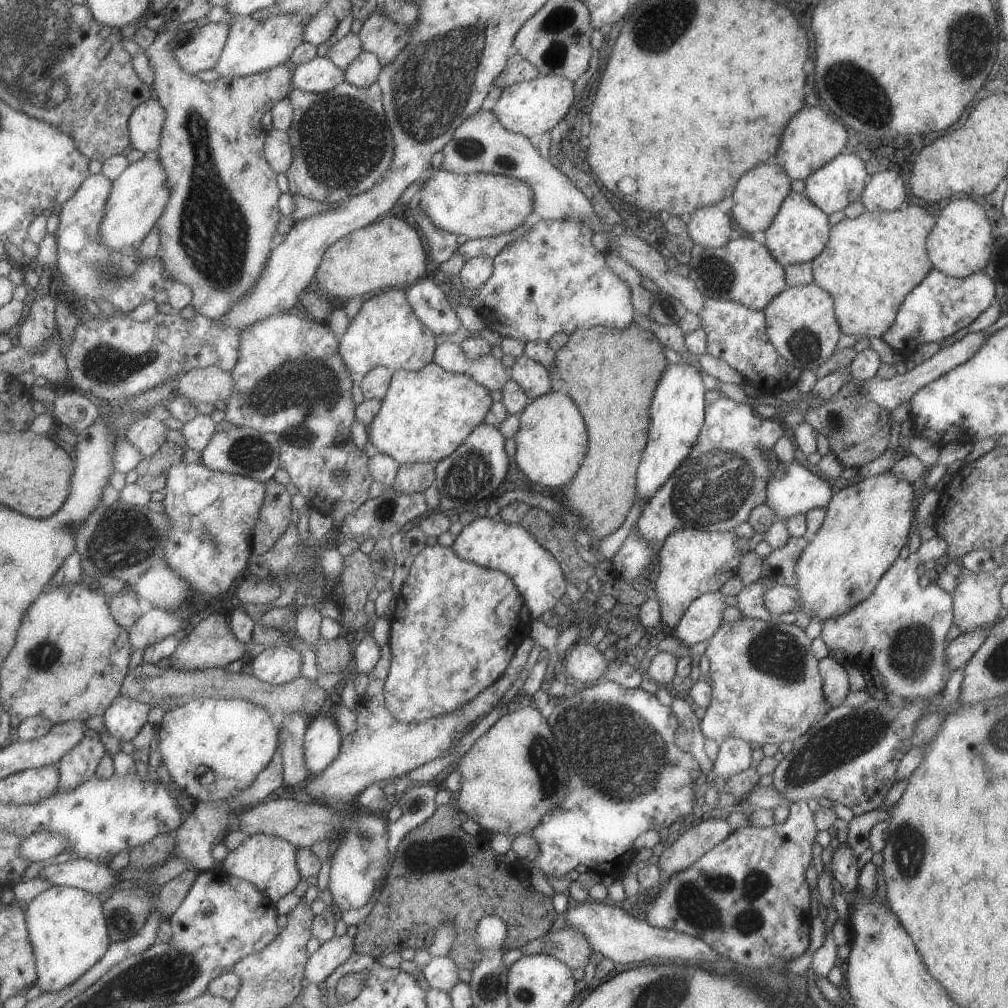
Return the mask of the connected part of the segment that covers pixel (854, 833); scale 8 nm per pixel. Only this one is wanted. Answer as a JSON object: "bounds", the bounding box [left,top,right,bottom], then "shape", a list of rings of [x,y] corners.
{"bounds":[846,804,895,858],"shape":[[[895,804],[887,810],[877,808],[860,816],[853,816],[848,822],[846,842],[856,854],[856,858],[869,847],[869,832],[871,828],[878,822],[888,821],[891,818],[893,808],[895,808]]]}

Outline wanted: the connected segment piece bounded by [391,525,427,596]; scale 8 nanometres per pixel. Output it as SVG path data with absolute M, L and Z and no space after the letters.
M417 525L407 532L395 534L391 542L396 557L396 576L391 581L395 595L398 596L417 556L427 548L427 534Z

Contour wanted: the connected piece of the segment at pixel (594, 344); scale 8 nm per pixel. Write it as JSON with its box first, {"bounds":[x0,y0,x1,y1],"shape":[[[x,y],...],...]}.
{"bounds":[556,321,668,549],"shape":[[[632,321],[627,328],[623,328],[621,331],[619,329],[603,329],[602,327],[592,327],[589,329],[577,328],[570,333],[565,346],[563,346],[559,352],[556,352],[556,366],[559,370],[559,374],[561,374],[561,378],[563,378],[563,382],[565,382],[567,386],[567,395],[575,402],[576,408],[581,410],[580,414],[581,417],[584,418],[584,424],[589,426],[589,428],[587,428],[588,453],[585,456],[584,463],[581,464],[579,471],[571,480],[571,483],[559,494],[563,494],[563,500],[565,500],[568,505],[567,508],[571,510],[573,514],[577,514],[584,522],[584,528],[587,532],[585,544],[591,549],[593,549],[594,546],[590,546],[589,542],[596,544],[603,537],[614,533],[625,520],[633,503],[636,502],[636,472],[649,431],[649,402],[651,401],[651,396],[653,396],[653,390],[655,386],[657,386],[657,380],[662,378],[663,370],[665,370],[665,366],[668,364],[661,346],[662,344],[658,342],[658,339],[649,330],[644,330],[641,326],[638,326]]]}

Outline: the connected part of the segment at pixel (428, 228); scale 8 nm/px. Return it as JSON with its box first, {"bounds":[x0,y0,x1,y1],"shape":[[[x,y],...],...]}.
{"bounds":[411,200,460,264],"shape":[[[415,200],[411,203],[411,214],[425,237],[424,245],[428,249],[428,255],[431,256],[431,259],[440,264],[453,258],[460,247],[459,242],[457,242],[459,240],[458,234],[451,234],[451,232],[445,232],[445,230],[437,228],[429,220],[427,212],[423,212],[421,206]]]}

